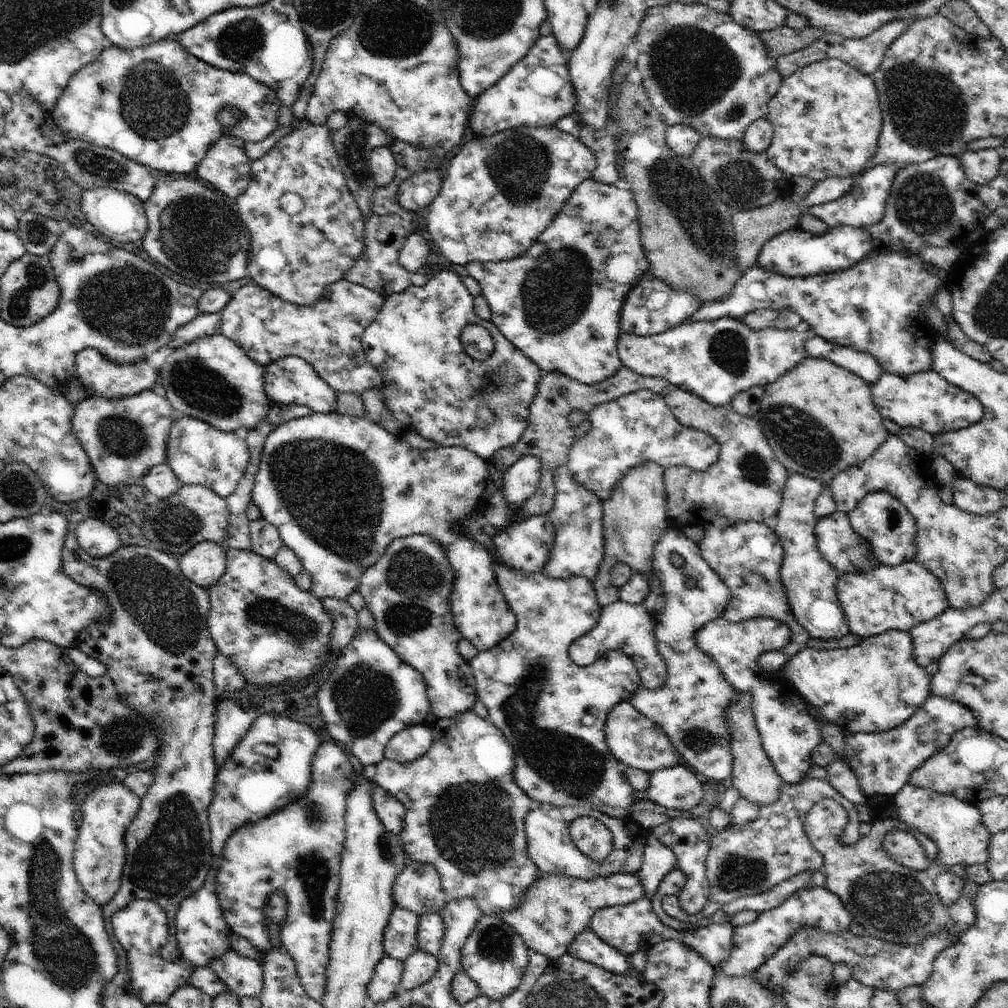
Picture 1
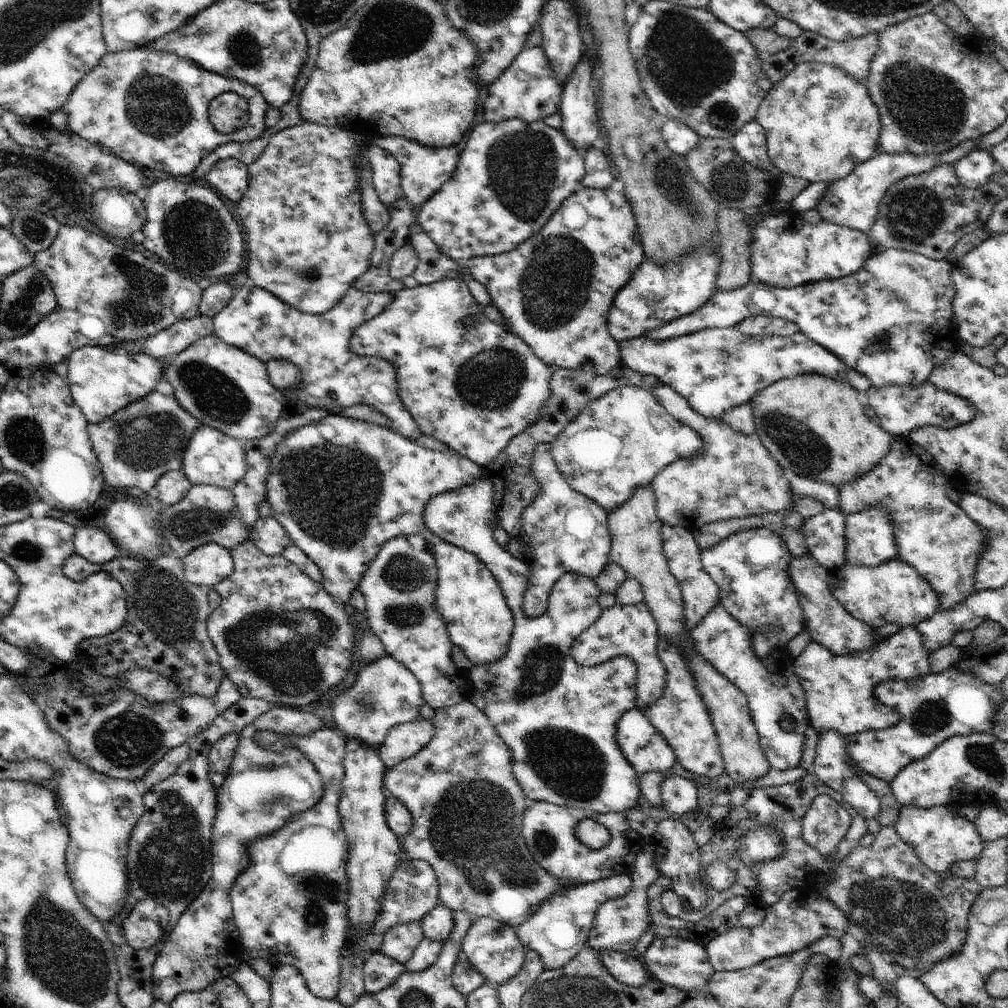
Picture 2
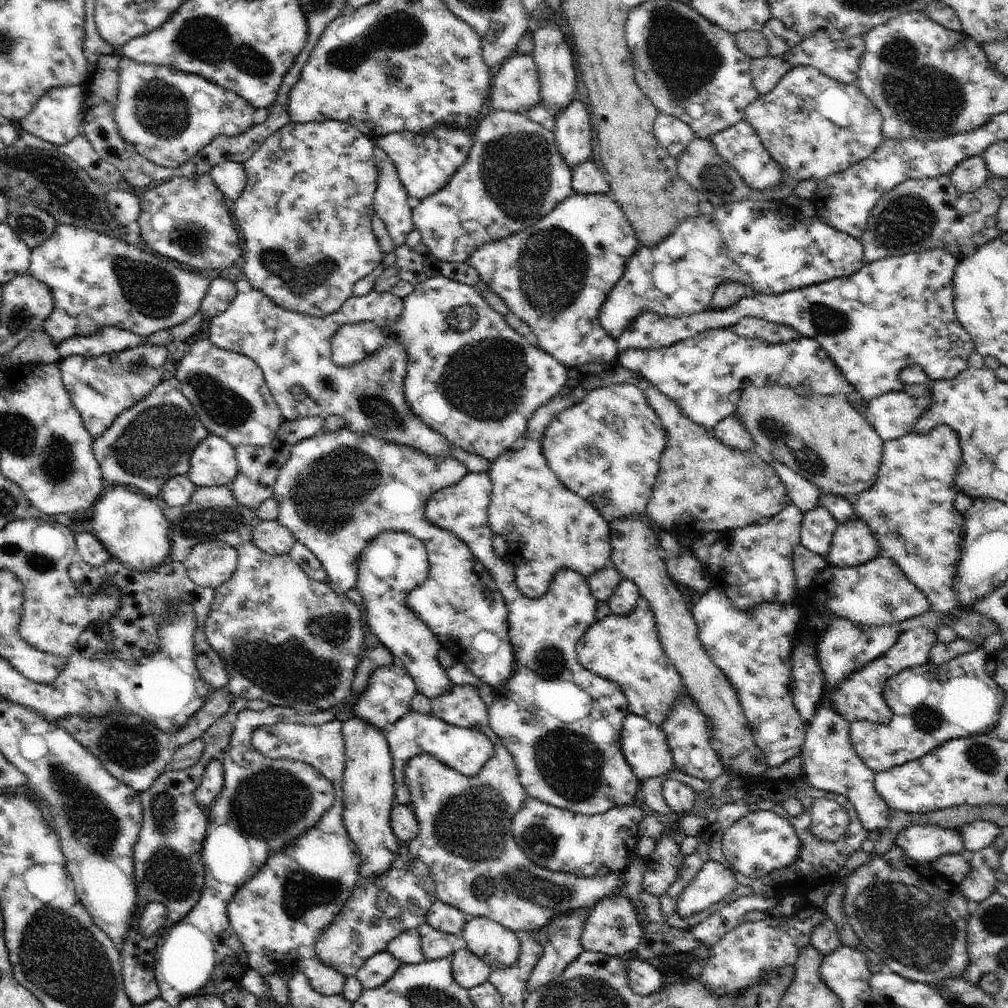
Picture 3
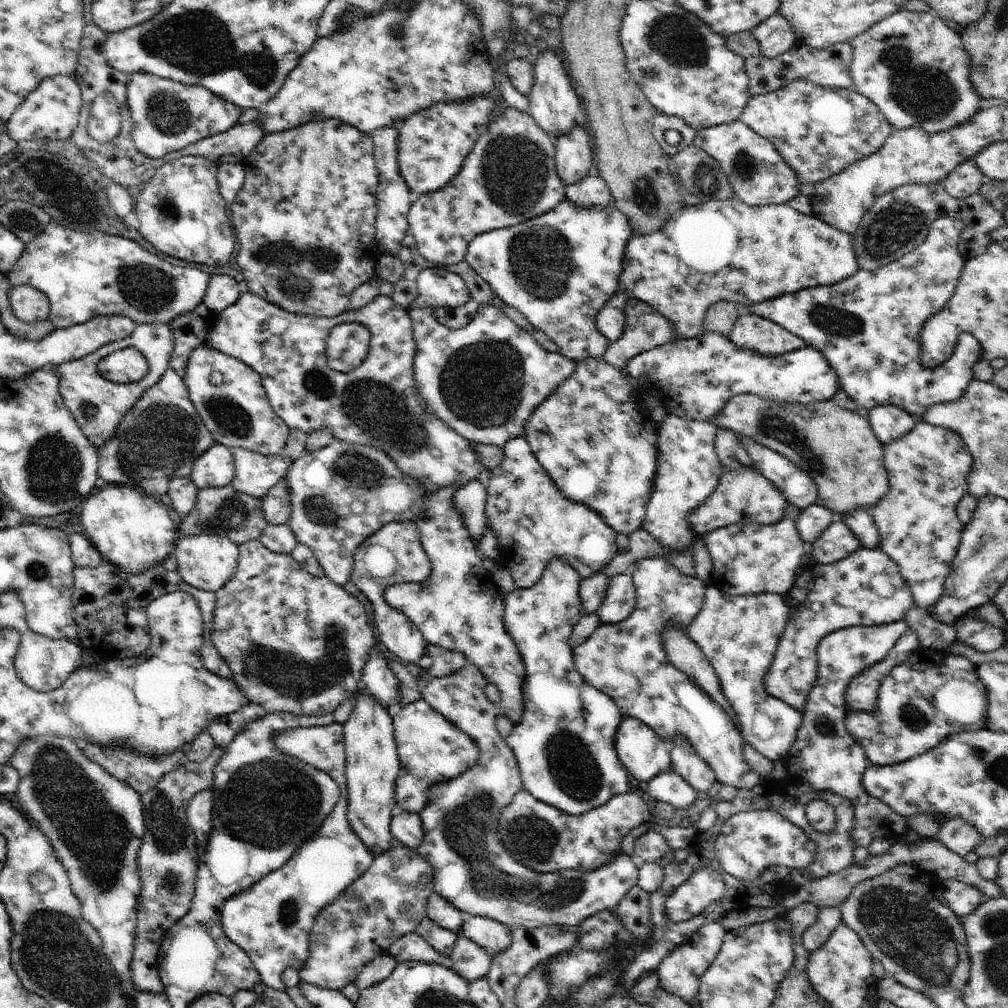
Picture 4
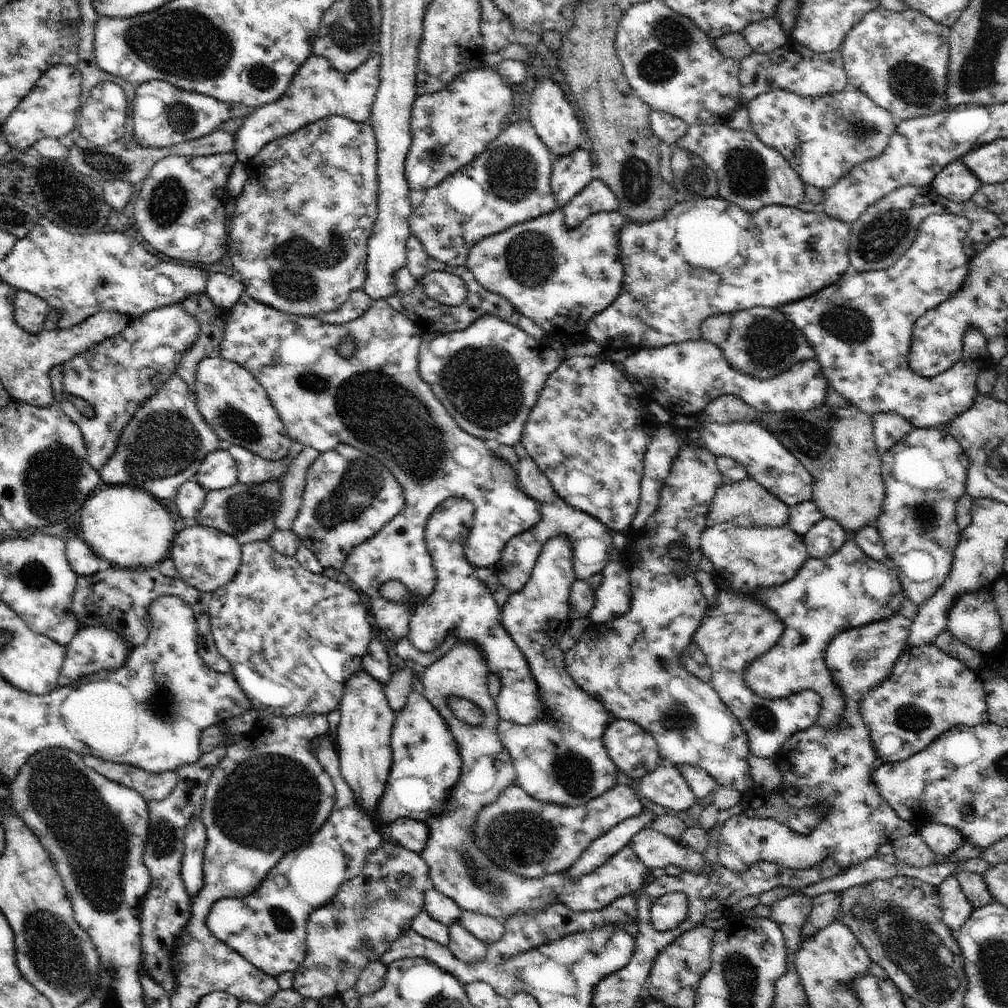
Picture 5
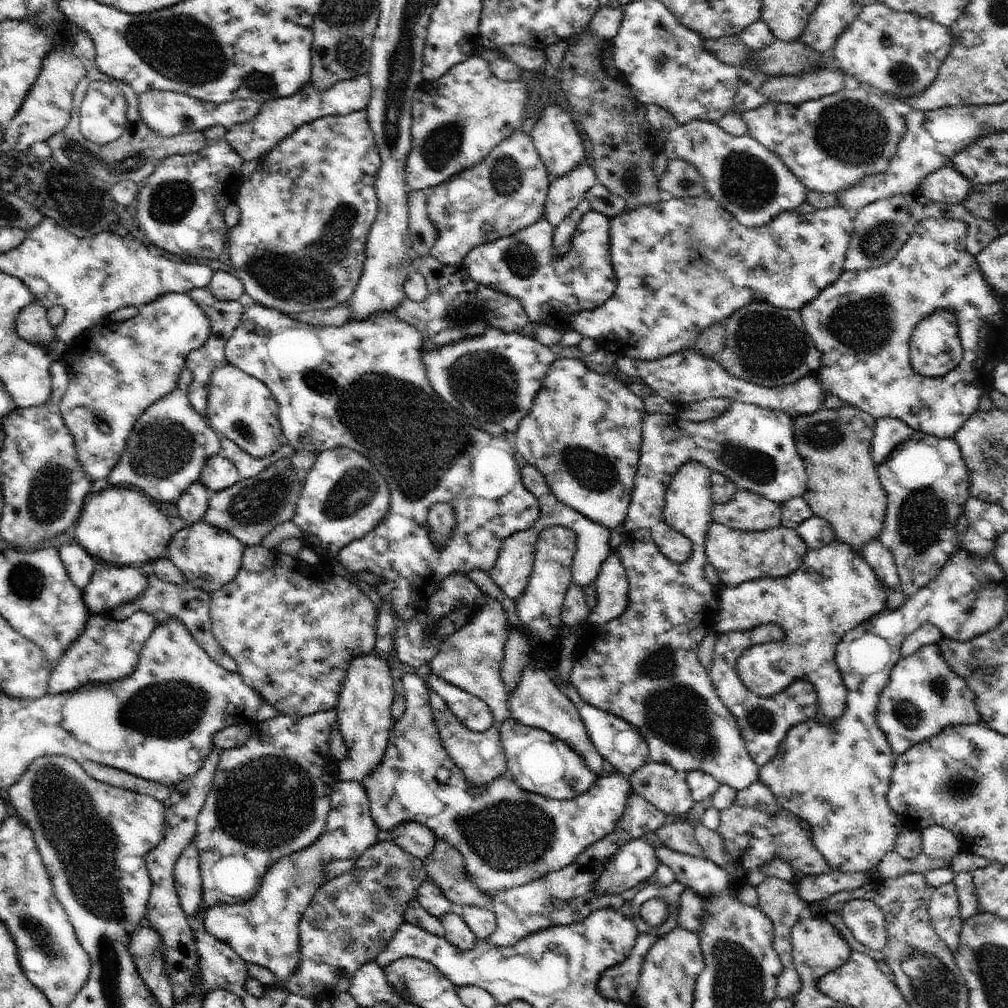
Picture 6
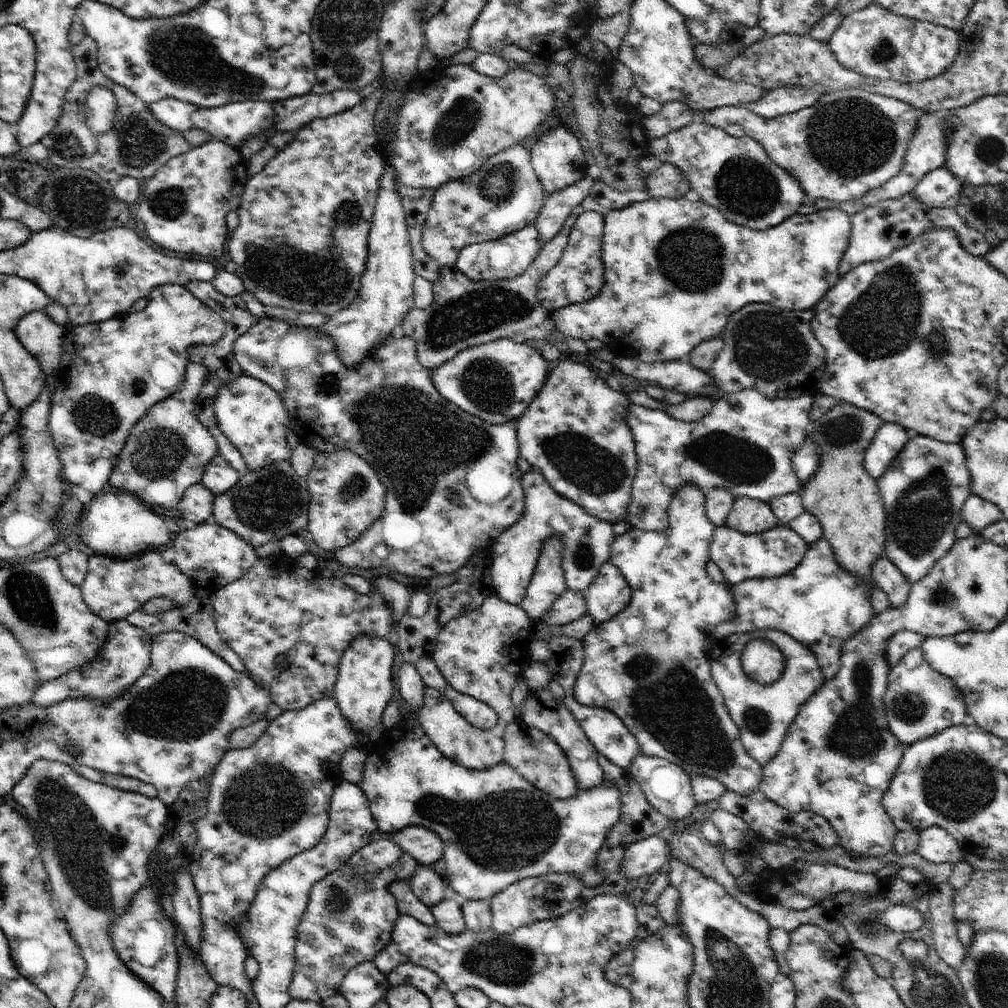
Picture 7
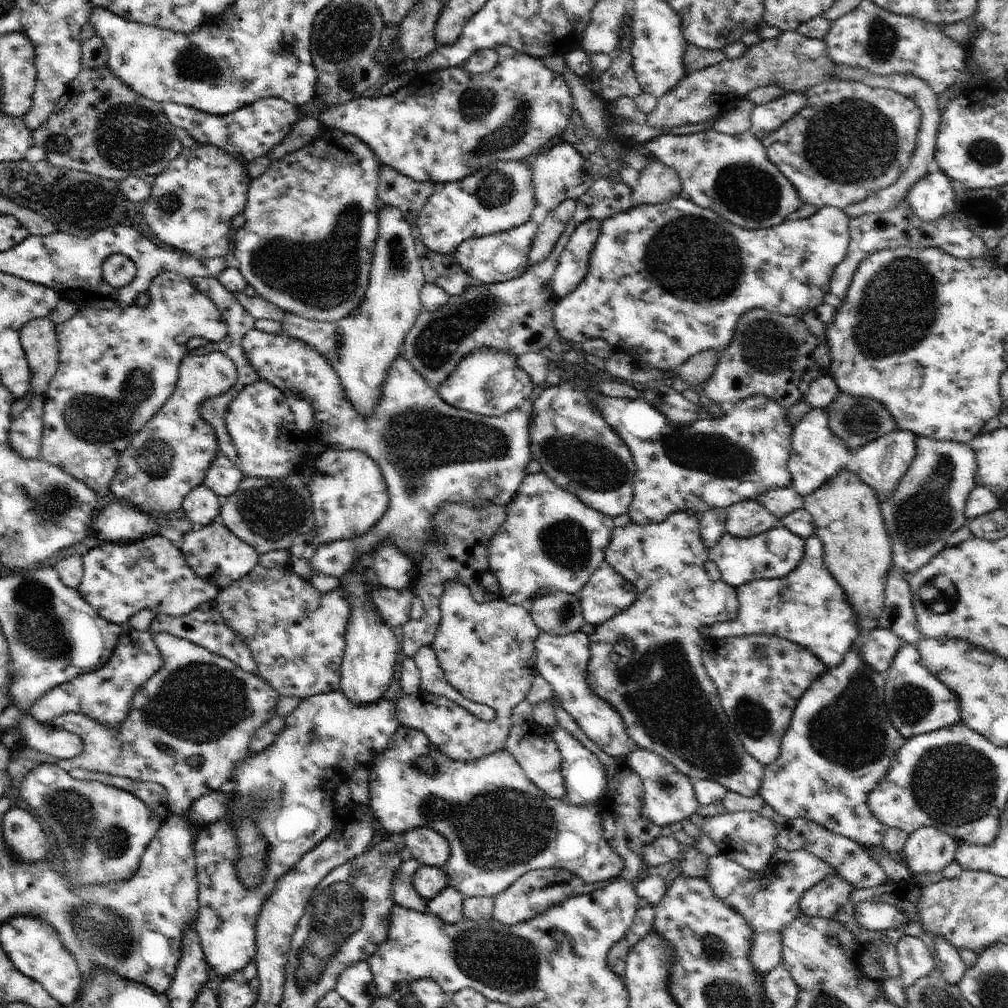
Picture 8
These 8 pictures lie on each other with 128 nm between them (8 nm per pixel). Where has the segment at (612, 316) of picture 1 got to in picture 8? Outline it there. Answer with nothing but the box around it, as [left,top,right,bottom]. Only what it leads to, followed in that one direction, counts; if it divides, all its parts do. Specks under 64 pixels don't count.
[453,218,603,300]

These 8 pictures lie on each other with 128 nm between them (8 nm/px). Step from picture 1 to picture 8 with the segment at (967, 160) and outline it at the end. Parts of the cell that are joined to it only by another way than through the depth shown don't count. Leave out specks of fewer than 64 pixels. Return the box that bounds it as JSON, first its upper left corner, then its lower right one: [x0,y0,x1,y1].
[907,171,955,222]

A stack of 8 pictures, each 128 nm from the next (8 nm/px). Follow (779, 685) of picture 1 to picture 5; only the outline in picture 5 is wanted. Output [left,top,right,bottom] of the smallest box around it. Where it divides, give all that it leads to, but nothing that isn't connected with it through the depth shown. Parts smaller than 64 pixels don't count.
[692,590,821,759]

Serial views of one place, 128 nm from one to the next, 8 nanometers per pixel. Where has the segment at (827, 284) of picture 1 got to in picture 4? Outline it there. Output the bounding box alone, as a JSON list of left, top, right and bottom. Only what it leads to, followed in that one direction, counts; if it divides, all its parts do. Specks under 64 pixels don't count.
[603,218,982,420]

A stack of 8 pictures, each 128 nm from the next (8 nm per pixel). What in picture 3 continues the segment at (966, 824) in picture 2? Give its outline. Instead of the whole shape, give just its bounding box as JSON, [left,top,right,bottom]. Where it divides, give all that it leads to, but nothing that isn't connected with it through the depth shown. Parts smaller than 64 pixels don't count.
[894,824,966,869]

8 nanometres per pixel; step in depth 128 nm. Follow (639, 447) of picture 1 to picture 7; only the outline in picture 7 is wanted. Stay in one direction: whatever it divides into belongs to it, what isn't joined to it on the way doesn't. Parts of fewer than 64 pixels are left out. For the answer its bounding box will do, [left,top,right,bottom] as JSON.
[518,355,638,526]

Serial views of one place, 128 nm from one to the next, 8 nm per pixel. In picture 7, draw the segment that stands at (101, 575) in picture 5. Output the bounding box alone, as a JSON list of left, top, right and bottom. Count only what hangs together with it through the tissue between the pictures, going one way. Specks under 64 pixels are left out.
[126,597,246,674]

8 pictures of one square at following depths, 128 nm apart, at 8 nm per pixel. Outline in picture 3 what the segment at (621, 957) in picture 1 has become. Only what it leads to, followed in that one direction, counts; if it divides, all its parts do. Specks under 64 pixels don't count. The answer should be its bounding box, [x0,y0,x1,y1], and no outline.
[626,958,664,996]

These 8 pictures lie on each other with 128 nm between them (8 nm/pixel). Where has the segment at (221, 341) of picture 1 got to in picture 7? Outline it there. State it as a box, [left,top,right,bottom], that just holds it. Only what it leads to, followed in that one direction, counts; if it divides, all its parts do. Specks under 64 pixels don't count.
[214,374,293,471]

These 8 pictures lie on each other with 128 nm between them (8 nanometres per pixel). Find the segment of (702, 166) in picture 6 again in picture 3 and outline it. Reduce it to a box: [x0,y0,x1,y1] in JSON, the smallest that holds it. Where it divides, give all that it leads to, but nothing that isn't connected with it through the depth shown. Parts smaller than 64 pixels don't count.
[709,120,784,192]

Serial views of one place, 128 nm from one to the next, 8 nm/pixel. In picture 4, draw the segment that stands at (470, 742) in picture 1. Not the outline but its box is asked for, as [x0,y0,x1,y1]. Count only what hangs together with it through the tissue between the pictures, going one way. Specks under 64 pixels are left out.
[415,661,639,928]

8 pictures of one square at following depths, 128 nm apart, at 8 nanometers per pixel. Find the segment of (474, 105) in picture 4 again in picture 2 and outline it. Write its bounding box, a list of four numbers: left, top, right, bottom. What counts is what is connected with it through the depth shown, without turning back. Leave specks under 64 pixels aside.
[373,133,469,207]

